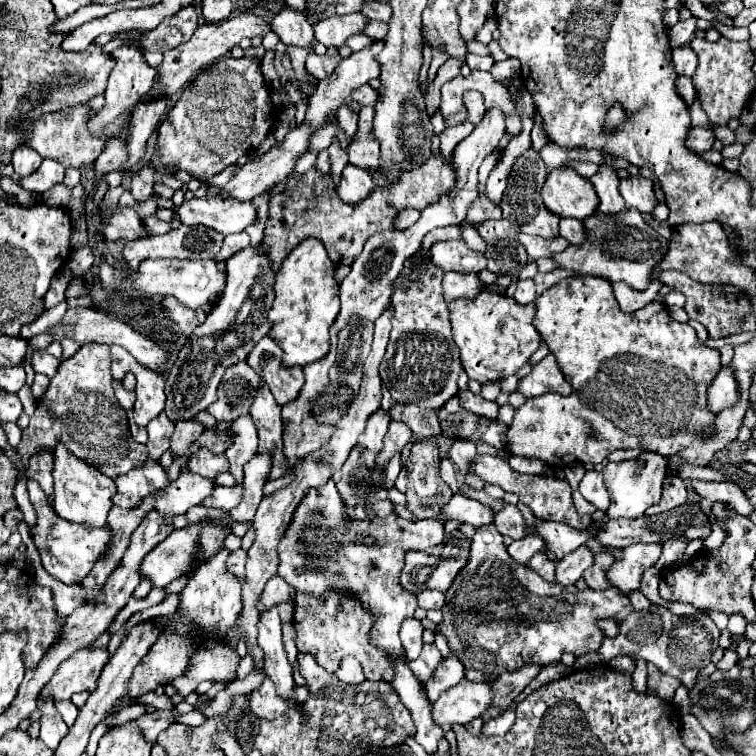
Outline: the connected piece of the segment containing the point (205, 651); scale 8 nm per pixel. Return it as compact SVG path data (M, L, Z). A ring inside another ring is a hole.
M215 641L215 646L202 648L192 657L188 665L188 671L180 677L174 679L172 683L178 687L180 695L188 695L192 693L200 681L216 681L216 683L224 683L224 681L232 681L236 675L236 667L240 663L240 657L236 655L236 651L232 651L230 647L226 647L222 641Z

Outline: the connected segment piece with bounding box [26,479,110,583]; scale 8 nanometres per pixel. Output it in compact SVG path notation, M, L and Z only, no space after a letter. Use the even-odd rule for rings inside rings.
M28 479L26 489L30 495L30 503L34 505L34 511L36 511L36 525L32 527L30 535L32 535L32 541L38 549L38 553L40 553L42 567L54 569L54 575L66 583L80 583L82 577L86 577L88 571L94 567L94 563L106 553L106 549L108 549L106 541L110 541L110 527L92 529L92 527L68 523L68 521L56 517L54 509L50 509L46 495L40 489L40 485L36 485L36 481ZM62 573L66 573L66 575L62 575Z

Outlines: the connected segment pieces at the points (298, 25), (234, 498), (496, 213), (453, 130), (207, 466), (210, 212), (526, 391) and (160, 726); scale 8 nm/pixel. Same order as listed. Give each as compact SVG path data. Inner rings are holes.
M282 7L270 19L270 29L282 39L284 45L300 45L312 51L312 25L306 21L302 13L296 13L290 7Z
M214 485L212 497L202 501L202 507L214 507L214 509L222 509L222 511L230 511L232 507L236 507L240 503L240 485L236 487L222 487L222 485Z
M478 197L474 203L472 203L472 209L468 209L468 223L470 225L480 225L484 221L490 221L490 219L502 219L502 209L494 203L490 203L486 197Z
M464 121L464 123L456 125L456 127L448 127L448 129L444 129L442 135L440 135L440 151L442 151L442 157L450 159L454 147L456 147L456 143L462 141L472 129L474 129L474 125L472 125L470 121Z
M200 449L190 457L188 469L206 479L214 479L218 473L228 471L228 459L224 455L214 455L208 449Z
M202 197L202 199L190 199L184 201L178 209L174 209L182 221L182 225L188 227L206 227L214 229L222 235L240 233L248 225L256 223L256 205L254 201L230 201L216 197Z
M546 355L540 363L534 365L534 369L518 383L518 391L524 397L536 397L544 393L560 393L570 395L572 387L560 373L554 355Z
M168 709L168 711L154 711L154 713L144 713L140 719L136 719L136 723L140 725L144 737L150 743L156 743L156 737L166 731L172 723L176 723L178 711L176 709Z

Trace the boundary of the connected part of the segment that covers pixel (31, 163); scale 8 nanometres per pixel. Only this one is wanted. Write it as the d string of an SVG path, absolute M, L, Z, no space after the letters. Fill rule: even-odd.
M16 147L14 153L12 153L12 167L14 171L20 175L20 177L28 177L30 173L34 173L38 167L40 167L40 161L42 157L34 151L34 149L28 149L28 147Z

